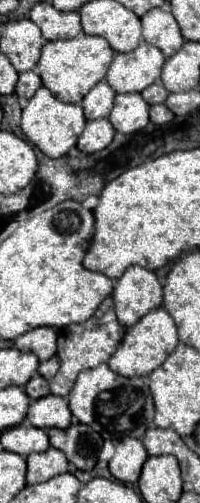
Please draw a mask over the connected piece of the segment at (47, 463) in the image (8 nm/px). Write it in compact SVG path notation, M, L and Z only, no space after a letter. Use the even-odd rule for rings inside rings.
M54 448L30 454L26 458L26 464L28 464L28 474L26 474L28 484L46 482L46 480L70 470L66 456L60 450L54 450Z

